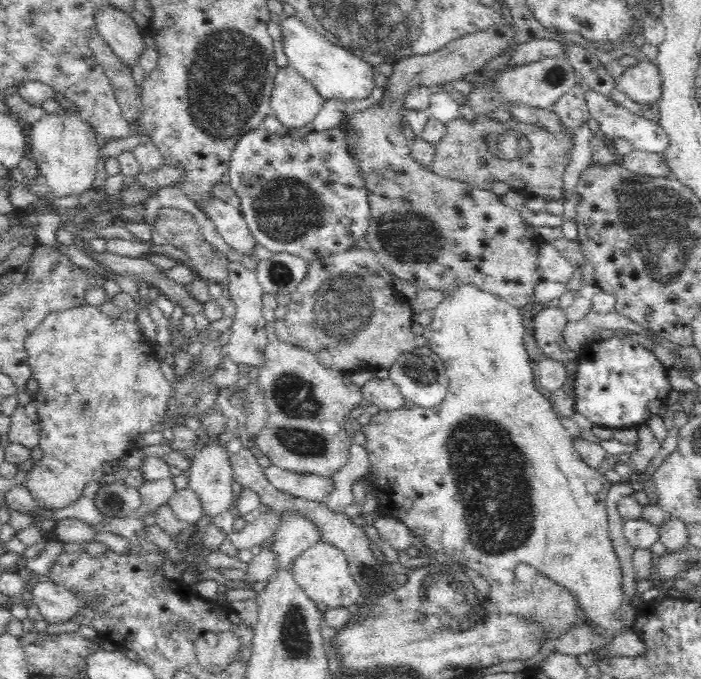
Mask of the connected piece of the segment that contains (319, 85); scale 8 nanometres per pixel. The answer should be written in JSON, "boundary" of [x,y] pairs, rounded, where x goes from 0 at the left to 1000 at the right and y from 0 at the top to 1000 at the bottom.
{"boundary":[[[421,22],[405,25],[401,32],[401,65],[412,90],[439,121],[464,144],[502,155],[502,147],[516,147],[541,130],[534,121],[534,103],[525,87],[514,87],[488,68],[479,68],[462,52],[437,38]]]}

